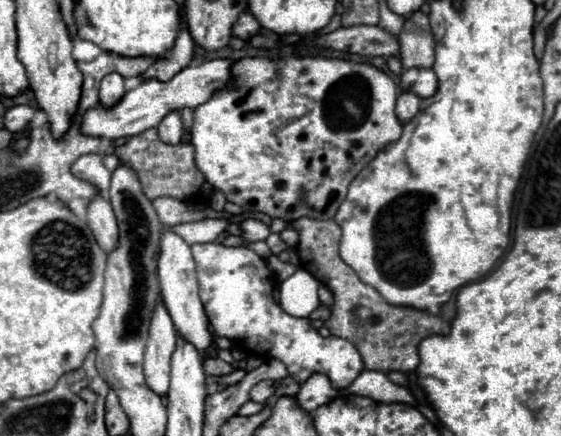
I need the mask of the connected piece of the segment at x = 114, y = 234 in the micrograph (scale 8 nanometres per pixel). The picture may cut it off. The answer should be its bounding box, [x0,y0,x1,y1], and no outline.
[88,196,118,254]

